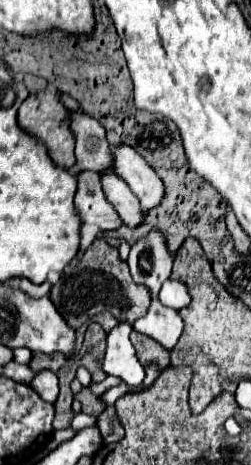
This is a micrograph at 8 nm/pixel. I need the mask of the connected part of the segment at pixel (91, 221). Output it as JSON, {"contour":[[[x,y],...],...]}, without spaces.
{"contour":[[[81,172],[75,194],[75,210],[81,218],[80,248],[88,248],[96,239],[97,232],[113,230],[121,226],[119,214],[105,200],[99,174]]]}

